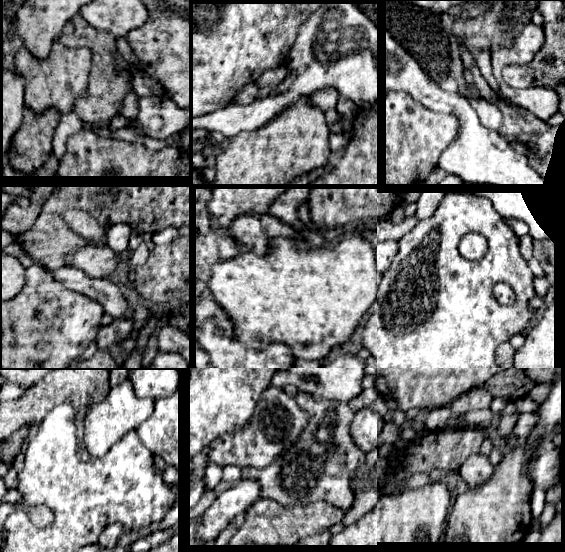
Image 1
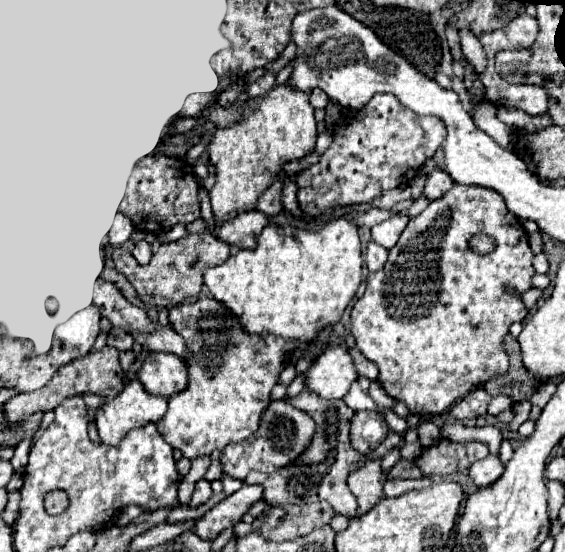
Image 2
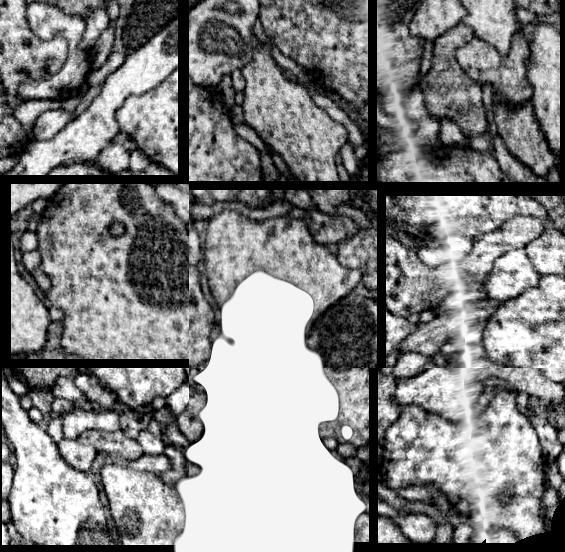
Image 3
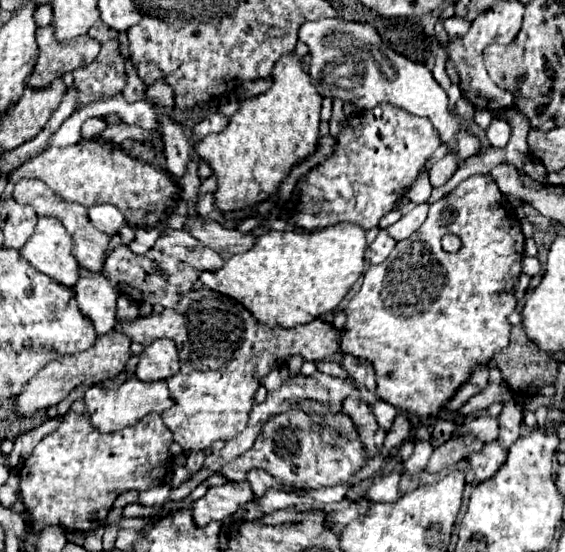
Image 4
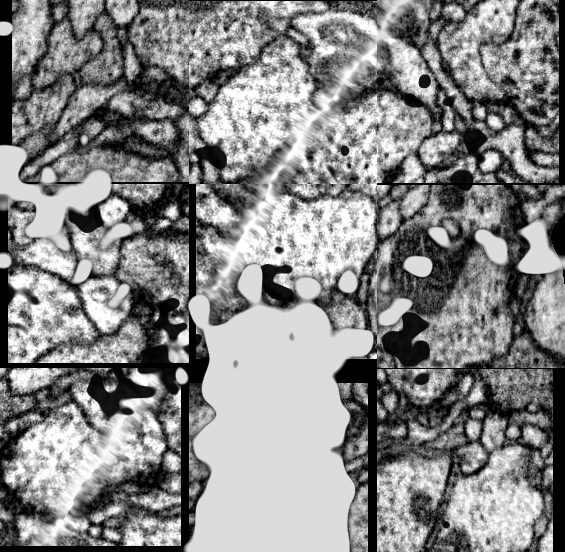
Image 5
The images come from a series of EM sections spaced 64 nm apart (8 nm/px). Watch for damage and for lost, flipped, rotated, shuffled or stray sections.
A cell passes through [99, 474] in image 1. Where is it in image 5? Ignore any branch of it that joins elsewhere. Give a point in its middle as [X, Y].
[59, 467]

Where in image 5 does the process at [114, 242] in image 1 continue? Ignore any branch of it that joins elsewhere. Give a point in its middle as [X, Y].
[112, 211]

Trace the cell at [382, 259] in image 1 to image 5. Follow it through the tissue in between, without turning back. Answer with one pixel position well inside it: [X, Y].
[414, 201]

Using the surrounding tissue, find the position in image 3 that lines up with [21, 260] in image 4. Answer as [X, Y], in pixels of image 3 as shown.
[549, 282]

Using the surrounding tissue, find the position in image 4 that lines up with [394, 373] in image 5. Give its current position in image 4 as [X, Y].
[388, 381]

